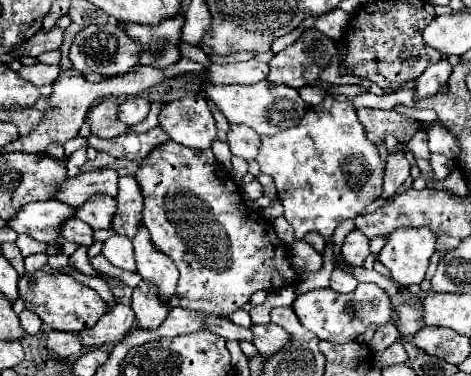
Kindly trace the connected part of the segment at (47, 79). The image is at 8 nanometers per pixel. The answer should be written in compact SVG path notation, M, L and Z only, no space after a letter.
M36 63L36 65L30 65L30 67L22 67L18 71L18 75L24 81L28 81L28 83L32 83L36 87L52 85L56 81L58 73L60 73L60 67L58 65L42 65L42 63Z

